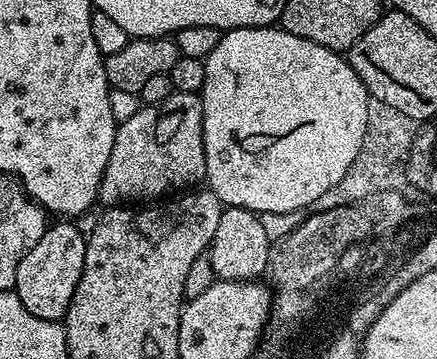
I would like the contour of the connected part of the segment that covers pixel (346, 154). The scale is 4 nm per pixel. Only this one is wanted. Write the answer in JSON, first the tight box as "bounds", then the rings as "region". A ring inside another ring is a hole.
{"bounds":[201,26,369,214],"region":[[[282,26],[265,28],[233,28],[224,31],[219,37],[213,54],[205,61],[205,82],[201,93],[203,102],[203,145],[205,146],[205,184],[210,191],[217,194],[224,205],[232,208],[247,208],[251,212],[263,213],[273,211],[284,214],[285,211],[304,211],[327,190],[338,188],[349,170],[350,164],[361,150],[365,136],[365,116],[369,103],[367,87],[357,78],[353,66],[340,53],[329,50],[325,46],[317,46],[317,42],[309,42],[309,38],[297,38],[297,34],[289,34]]]}

